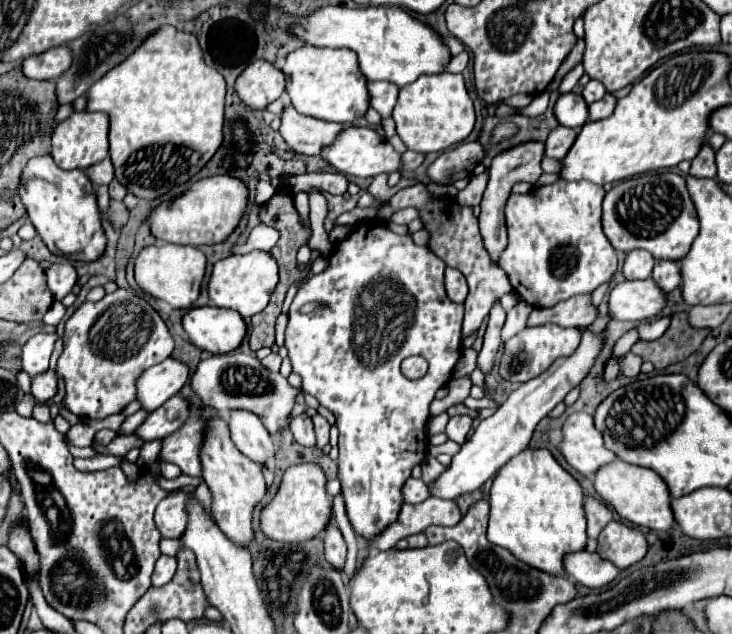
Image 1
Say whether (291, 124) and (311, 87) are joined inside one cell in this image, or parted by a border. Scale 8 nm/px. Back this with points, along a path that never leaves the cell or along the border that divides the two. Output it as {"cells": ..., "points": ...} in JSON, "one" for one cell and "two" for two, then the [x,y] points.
{"cells":"two","points":[[291,104],[298,110],[298,113],[303,113],[304,115],[309,115],[310,117],[321,119],[322,121],[343,124]]}

